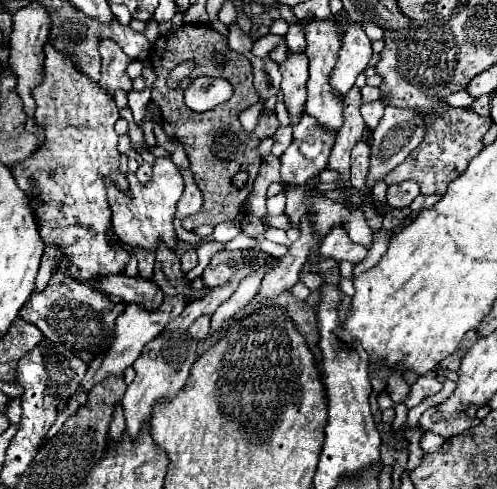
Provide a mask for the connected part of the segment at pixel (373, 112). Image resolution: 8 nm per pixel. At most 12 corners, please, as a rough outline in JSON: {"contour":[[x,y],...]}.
{"contour":[[382,100],[364,102],[362,118],[368,128],[376,128],[384,114]]}

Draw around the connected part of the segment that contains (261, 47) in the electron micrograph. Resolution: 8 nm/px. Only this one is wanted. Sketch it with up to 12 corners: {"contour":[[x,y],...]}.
{"contour":[[262,36],[254,42],[252,54],[258,58],[268,56],[280,36]]}

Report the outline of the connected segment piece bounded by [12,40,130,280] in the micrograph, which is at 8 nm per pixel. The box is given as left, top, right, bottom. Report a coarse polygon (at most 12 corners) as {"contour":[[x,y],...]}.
{"contour":[[44,44],[44,144],[12,168],[76,280],[118,274],[118,106]]}

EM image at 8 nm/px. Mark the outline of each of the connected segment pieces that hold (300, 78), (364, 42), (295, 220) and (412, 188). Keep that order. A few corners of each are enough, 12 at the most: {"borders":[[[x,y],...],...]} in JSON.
{"borders":[[[290,52],[282,72],[284,104],[298,122],[308,80],[308,58]],[[348,24],[330,76],[336,96],[368,66],[372,46],[362,26]],[[284,186],[290,228],[300,228],[306,186]],[[416,182],[390,184],[392,208],[406,208],[420,194]]]}

